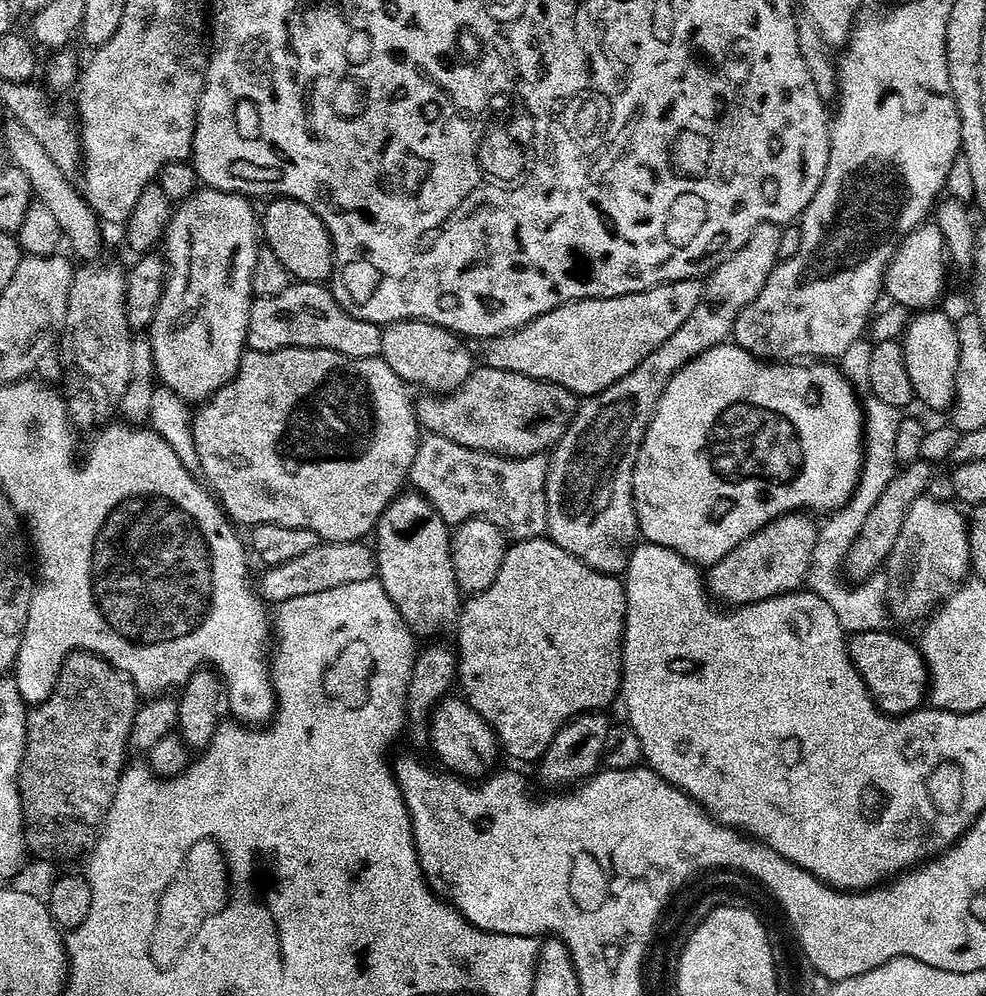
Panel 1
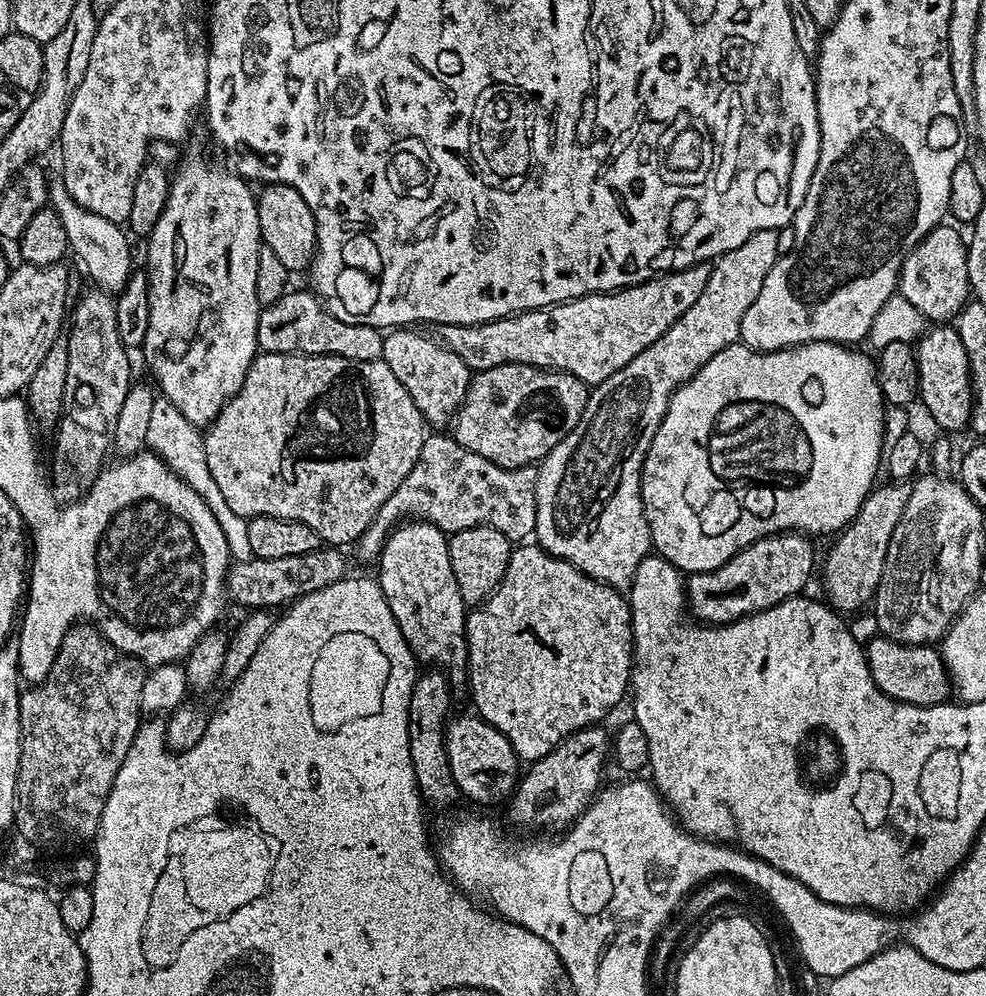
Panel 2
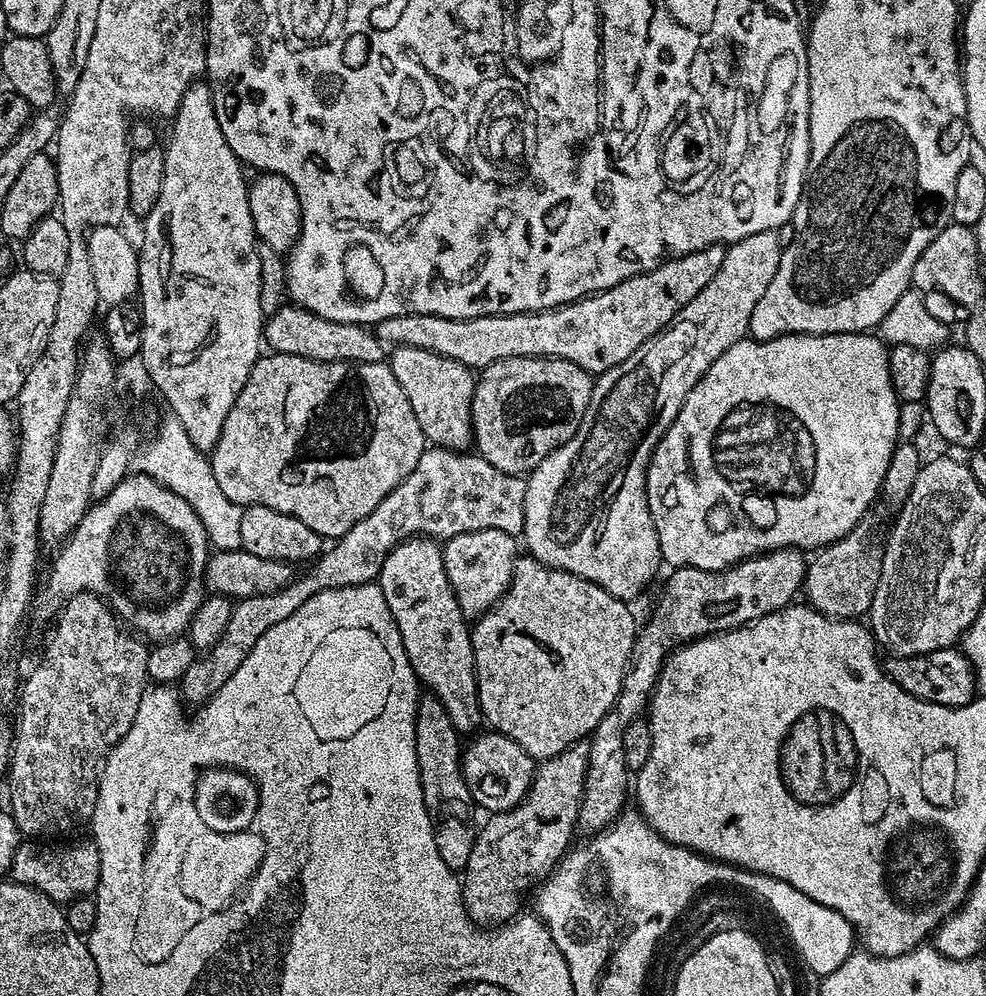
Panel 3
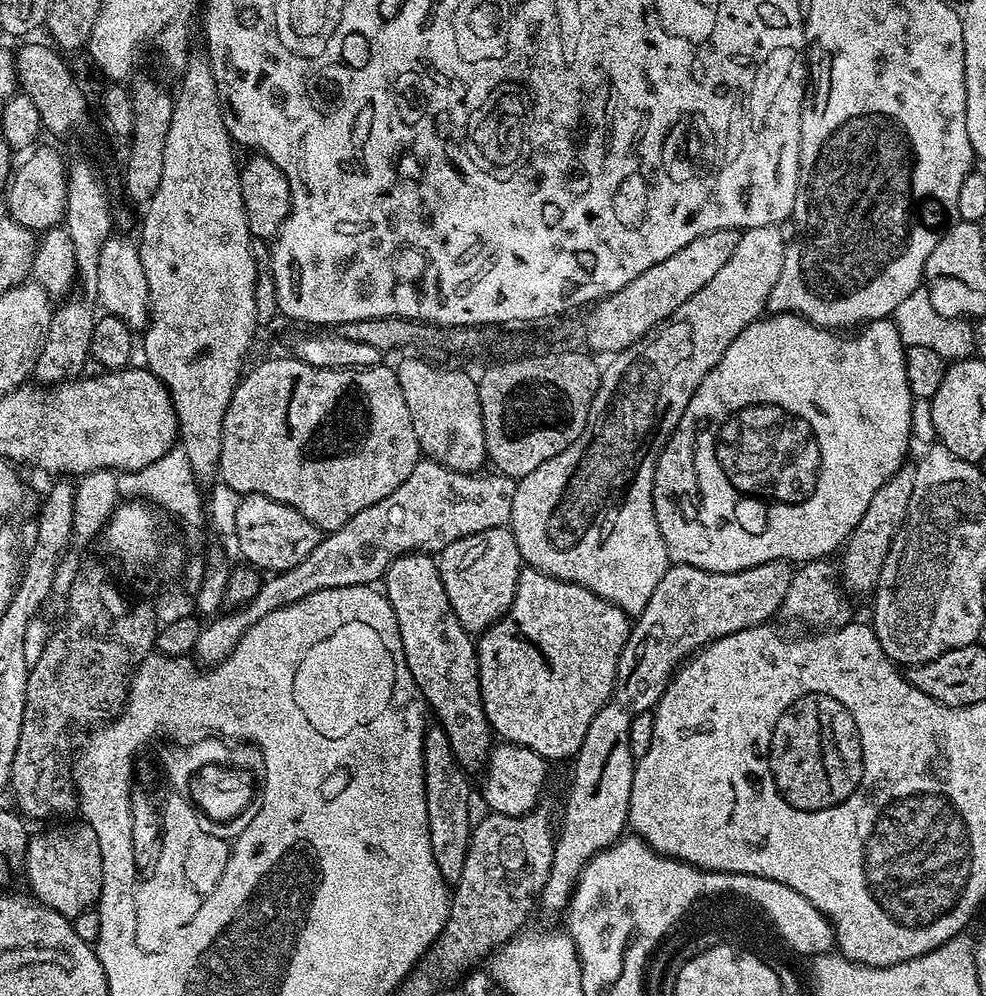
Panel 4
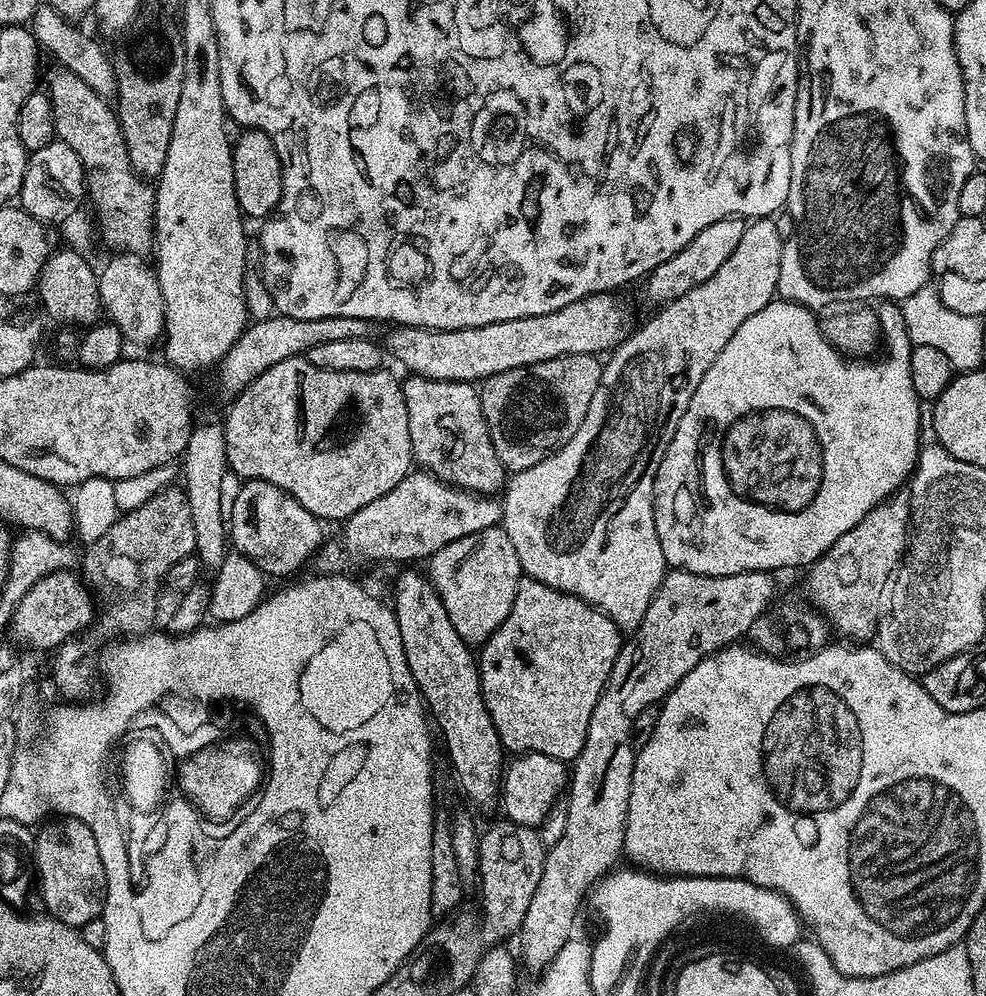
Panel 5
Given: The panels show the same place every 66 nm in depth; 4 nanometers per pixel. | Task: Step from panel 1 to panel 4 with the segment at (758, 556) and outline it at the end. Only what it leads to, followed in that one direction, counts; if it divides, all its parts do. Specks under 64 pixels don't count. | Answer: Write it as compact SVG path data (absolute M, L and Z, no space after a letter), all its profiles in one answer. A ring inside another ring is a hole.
M783 560L766 562L762 566L737 572L711 572L689 564L672 564L666 574L662 574L662 582L658 582L654 594L650 594L646 610L642 610L642 614L635 617L631 625L628 641L618 658L614 690L602 710L594 714L594 722L590 722L590 730L586 730L586 738L582 738L582 746L576 751L572 785L568 788L568 801L564 804L564 821L558 824L558 835L555 837L550 878L546 878L546 886L538 901L541 909L563 913L576 888L581 870L599 852L621 839L629 827L630 790L634 786L636 769L636 760L630 754L630 722L634 722L638 714L655 709L666 686L676 675L677 668L704 645L713 644L718 638L726 638L747 628L756 628L759 624L768 624L771 616L775 617L779 613L792 575L793 569Z

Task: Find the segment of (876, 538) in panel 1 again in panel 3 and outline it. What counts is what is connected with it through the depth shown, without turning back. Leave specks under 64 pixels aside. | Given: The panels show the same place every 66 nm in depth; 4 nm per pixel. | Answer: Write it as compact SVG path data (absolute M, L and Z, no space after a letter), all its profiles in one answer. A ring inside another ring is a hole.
M861 521L854 531L821 549L811 557L804 576L803 597L809 607L835 620L861 619L872 605L881 574L883 547L874 538L869 521Z

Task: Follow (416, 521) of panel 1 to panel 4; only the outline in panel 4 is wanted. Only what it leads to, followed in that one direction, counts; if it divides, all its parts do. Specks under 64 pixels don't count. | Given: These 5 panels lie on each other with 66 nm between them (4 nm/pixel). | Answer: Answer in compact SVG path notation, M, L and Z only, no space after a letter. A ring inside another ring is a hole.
M407 552L399 556L384 572L382 591L388 597L394 610L394 618L398 622L398 630L402 634L402 650L406 654L406 666L410 666L410 674L418 686L421 697L432 712L437 723L446 730L450 738L450 746L454 746L454 754L458 762L469 774L479 773L488 762L488 753L494 747L494 733L486 718L486 710L480 693L480 667L476 657L476 644L470 633L458 622L458 614L450 606L450 598L446 598L446 586L442 586L439 563L427 552Z

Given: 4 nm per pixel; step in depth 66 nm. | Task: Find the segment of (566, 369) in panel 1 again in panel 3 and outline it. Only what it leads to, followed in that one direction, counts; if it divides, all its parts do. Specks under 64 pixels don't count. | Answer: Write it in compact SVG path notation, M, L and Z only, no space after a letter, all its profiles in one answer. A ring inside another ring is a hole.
M711 244L685 256L673 255L657 268L634 278L626 278L618 286L608 288L605 292L586 296L582 300L573 300L571 304L562 304L558 308L546 308L543 312L516 312L512 316L498 314L451 320L434 314L403 311L385 320L375 321L374 331L376 337L386 346L414 346L418 350L430 350L434 354L454 358L454 362L462 362L462 366L473 370L482 370L502 358L511 356L553 356L566 362L574 362L587 372L599 374L618 366L618 362L626 362L626 358L630 358L630 354L634 354L634 350L638 350L642 342L658 335L676 317L678 310L682 310L682 306L690 302L690 298L695 298L706 287L706 282L714 278L714 274L718 274L718 269L722 267L724 250L725 245Z

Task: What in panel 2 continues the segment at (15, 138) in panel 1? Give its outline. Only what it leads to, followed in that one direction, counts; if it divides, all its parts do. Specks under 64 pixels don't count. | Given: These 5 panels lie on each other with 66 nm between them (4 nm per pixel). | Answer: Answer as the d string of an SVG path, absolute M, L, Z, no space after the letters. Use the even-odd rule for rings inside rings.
M53 177L48 186L49 205L62 218L63 230L66 231L67 242L71 253L84 262L84 266L95 284L101 291L118 294L128 284L134 265L127 233L109 219L101 218L98 214L79 206L66 190L61 177Z

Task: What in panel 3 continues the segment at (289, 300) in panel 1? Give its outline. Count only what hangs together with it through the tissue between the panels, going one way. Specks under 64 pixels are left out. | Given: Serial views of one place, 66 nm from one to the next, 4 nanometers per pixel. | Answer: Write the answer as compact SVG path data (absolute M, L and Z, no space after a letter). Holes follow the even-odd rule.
M285 303L273 316L264 322L263 343L268 344L273 353L281 352L287 356L301 356L307 360L322 362L344 362L346 364L378 364L385 359L386 345L376 337L375 331L363 324L334 322L322 318L299 304Z

